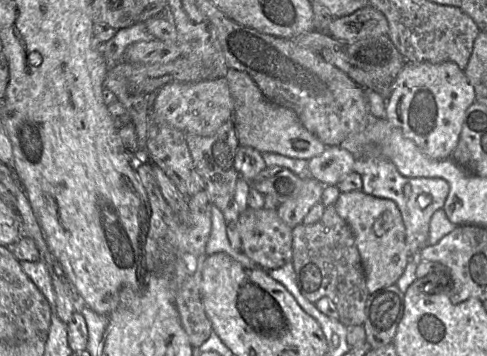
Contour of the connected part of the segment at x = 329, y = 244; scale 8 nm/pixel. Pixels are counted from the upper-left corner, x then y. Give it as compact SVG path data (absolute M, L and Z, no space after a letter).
M334 205L327 206L316 223L292 228L291 263L299 291L309 302L314 304L328 297L337 308L340 322L346 326L363 325L370 295L365 272L353 230L337 213Z

